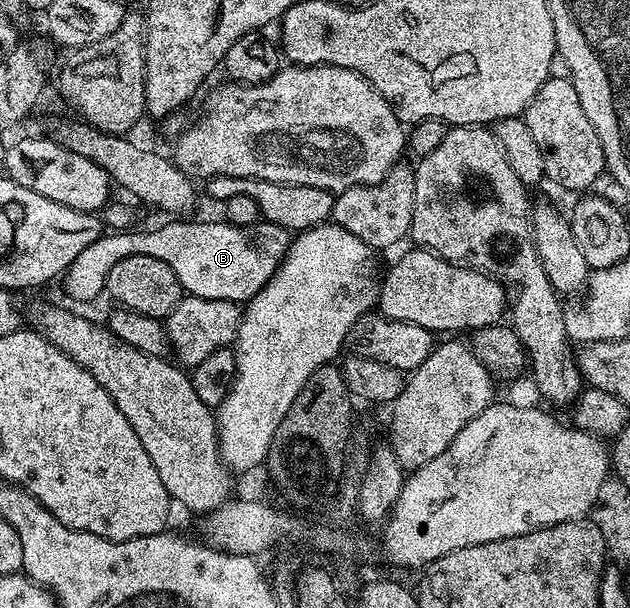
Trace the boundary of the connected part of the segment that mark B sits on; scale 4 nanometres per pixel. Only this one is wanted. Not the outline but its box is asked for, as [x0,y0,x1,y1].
[61,221,293,305]

